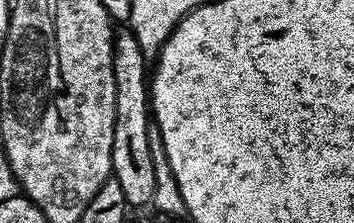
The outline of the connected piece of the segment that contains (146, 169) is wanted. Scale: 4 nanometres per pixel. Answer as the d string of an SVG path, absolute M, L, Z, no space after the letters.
M119 32L114 38L114 78L116 79L116 127L112 135L112 177L124 187L127 206L149 206L156 191L156 171L150 154L152 114L148 88L148 59L140 51L133 33Z

